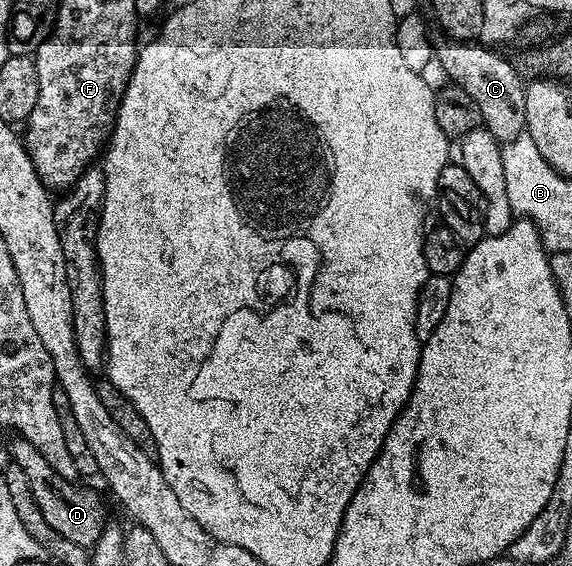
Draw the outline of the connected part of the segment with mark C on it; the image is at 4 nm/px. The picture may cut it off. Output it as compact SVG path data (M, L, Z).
M442 40L442 43L439 44L438 42L436 46L436 66L439 66L450 77L447 79L453 85L464 88L464 92L468 92L468 96L472 96L472 101L476 103L476 108L480 108L484 129L492 132L492 136L496 136L498 142L505 144L516 140L526 129L526 117L524 116L526 86L513 61L509 57L501 58L495 52L497 51L489 45L479 44L477 41L455 42L453 40Z

